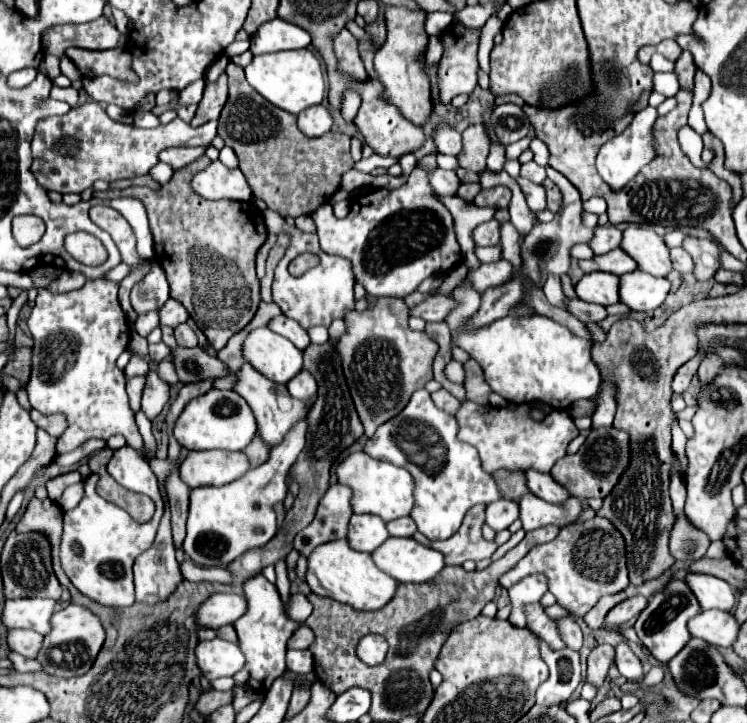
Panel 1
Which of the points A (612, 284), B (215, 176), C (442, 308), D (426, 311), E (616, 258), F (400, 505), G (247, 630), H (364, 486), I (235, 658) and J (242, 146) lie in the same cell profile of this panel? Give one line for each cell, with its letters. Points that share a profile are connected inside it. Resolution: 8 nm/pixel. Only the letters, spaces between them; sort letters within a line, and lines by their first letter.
A
B
C D
E
F H
G
I
J

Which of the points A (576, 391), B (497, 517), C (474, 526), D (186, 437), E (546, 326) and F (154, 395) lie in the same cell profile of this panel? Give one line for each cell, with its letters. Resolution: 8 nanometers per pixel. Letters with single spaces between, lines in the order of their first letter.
A E
B
C
D
F

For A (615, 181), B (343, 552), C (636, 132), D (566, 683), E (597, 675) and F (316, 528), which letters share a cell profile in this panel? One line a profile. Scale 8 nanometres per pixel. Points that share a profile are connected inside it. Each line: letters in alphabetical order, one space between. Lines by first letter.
A C
B
D
E
F

